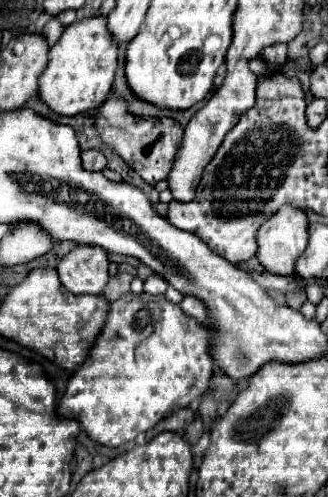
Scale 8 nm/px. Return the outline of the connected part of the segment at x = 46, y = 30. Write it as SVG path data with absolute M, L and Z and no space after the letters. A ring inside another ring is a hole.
M51 19L51 21L43 27L43 35L47 37L47 43L49 43L49 45L53 45L53 43L61 37L63 29L65 29L65 27L63 27L57 19Z

